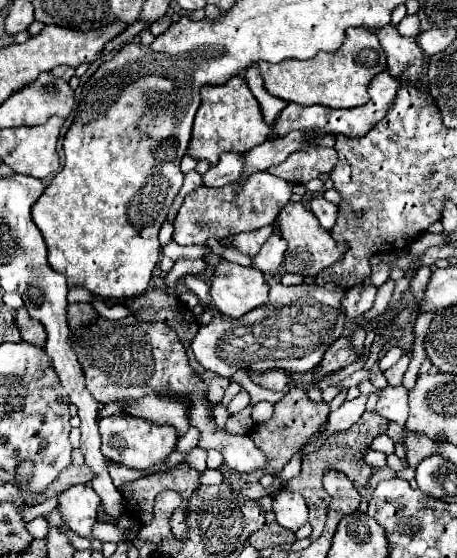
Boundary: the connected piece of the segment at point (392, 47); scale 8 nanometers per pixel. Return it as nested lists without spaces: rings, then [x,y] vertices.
[[[385,27],[383,31],[373,31],[379,35],[381,47],[387,53],[389,73],[403,83],[417,83],[425,71],[425,55],[413,37],[401,37],[397,27]]]

